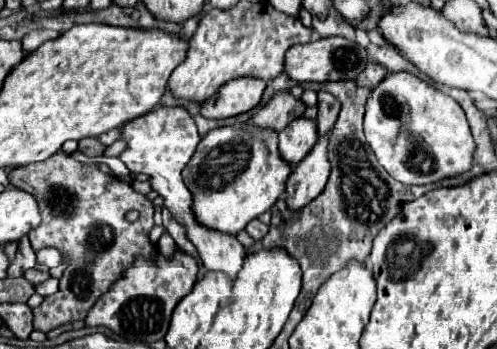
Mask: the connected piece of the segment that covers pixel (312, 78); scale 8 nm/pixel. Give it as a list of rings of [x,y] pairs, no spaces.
[[[329,36],[307,44],[295,44],[285,52],[285,74],[295,82],[325,82],[325,80],[347,80],[357,78],[365,68],[363,48],[347,38]]]

